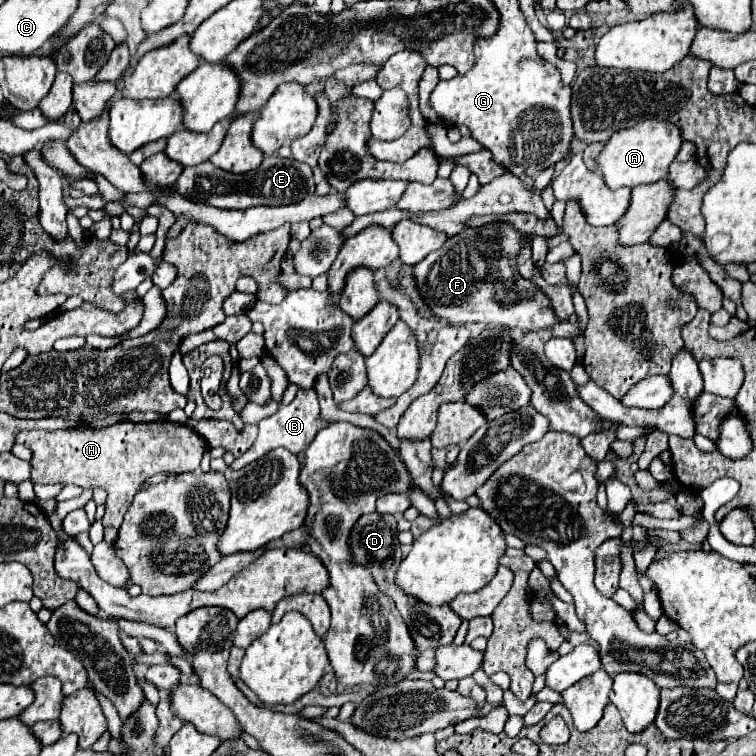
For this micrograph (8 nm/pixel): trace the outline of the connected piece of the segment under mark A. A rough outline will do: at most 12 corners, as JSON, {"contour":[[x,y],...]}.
{"contour":[[643,120],[595,158],[607,188],[665,178],[683,140]]}

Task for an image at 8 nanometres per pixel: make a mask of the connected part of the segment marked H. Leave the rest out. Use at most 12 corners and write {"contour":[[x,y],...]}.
{"contour":[[165,420],[19,432],[31,482],[103,488],[119,530],[159,472],[199,468],[205,440]]}

